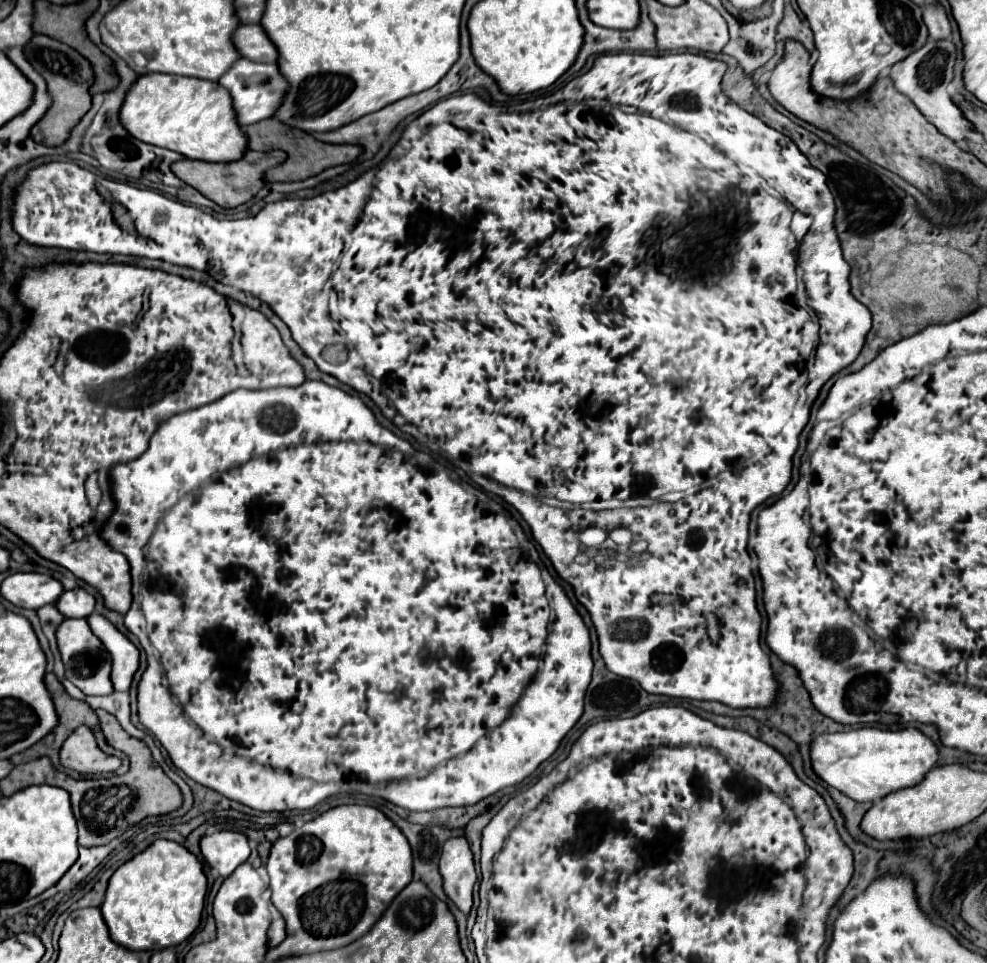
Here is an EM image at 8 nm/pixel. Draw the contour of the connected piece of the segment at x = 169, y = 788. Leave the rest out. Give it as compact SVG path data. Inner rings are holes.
M98 710L96 714L100 718L100 726L106 736L106 742L112 748L122 750L130 758L130 770L124 776L100 778L94 782L92 782L92 778L90 780L74 780L68 774L58 772L52 766L50 758L32 760L34 784L50 784L50 786L58 786L58 788L64 788L70 792L72 812L78 822L78 844L80 846L108 844L110 840L124 834L130 826L140 822L142 818L156 816L156 814L168 814L168 812L182 806L180 788L166 778L166 774L162 772L160 766L156 766L156 762L150 754L150 748L142 740L126 734L122 730L122 726L118 724L118 720L112 714L108 714L106 710ZM136 776L140 776L140 778L136 778Z

